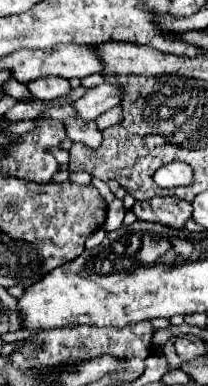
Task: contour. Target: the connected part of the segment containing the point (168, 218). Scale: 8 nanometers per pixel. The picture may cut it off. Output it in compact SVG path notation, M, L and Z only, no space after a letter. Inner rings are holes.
M153 196L149 200L137 202L133 212L139 220L157 222L169 228L183 228L185 220L191 218L191 204L177 196Z

